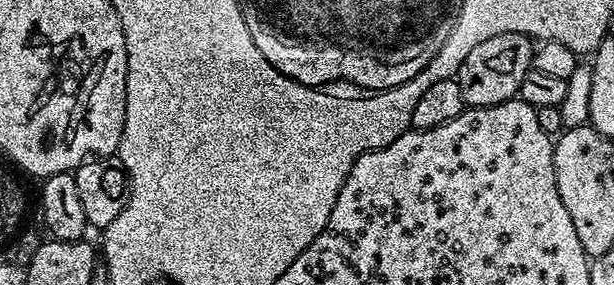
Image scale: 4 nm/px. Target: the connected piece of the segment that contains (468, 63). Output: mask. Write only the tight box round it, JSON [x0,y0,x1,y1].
[455,34,533,107]

